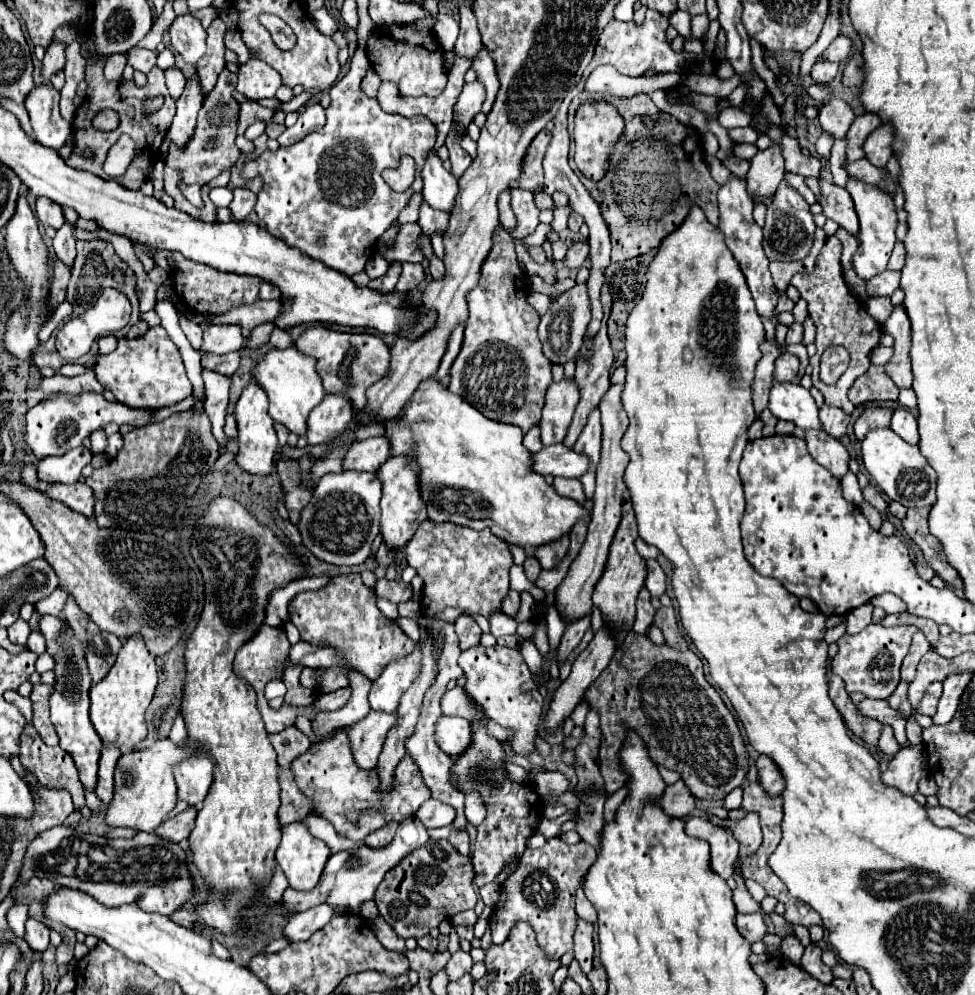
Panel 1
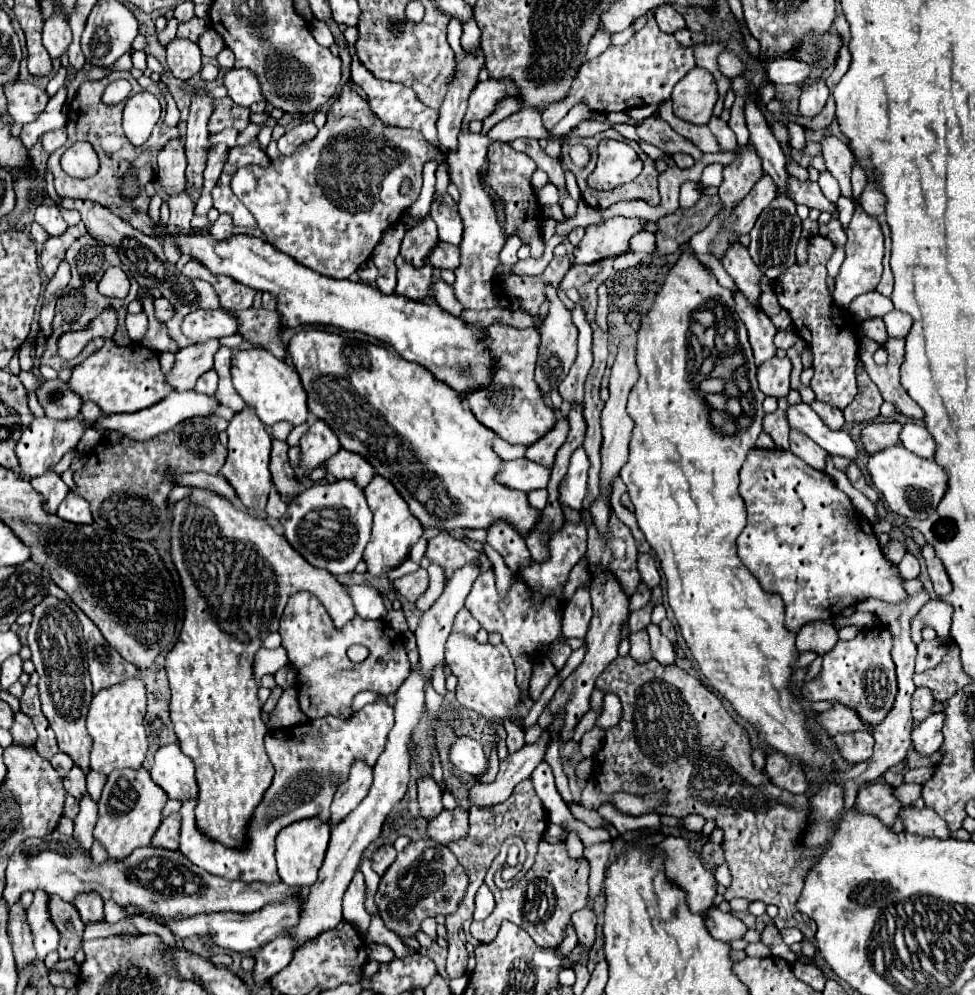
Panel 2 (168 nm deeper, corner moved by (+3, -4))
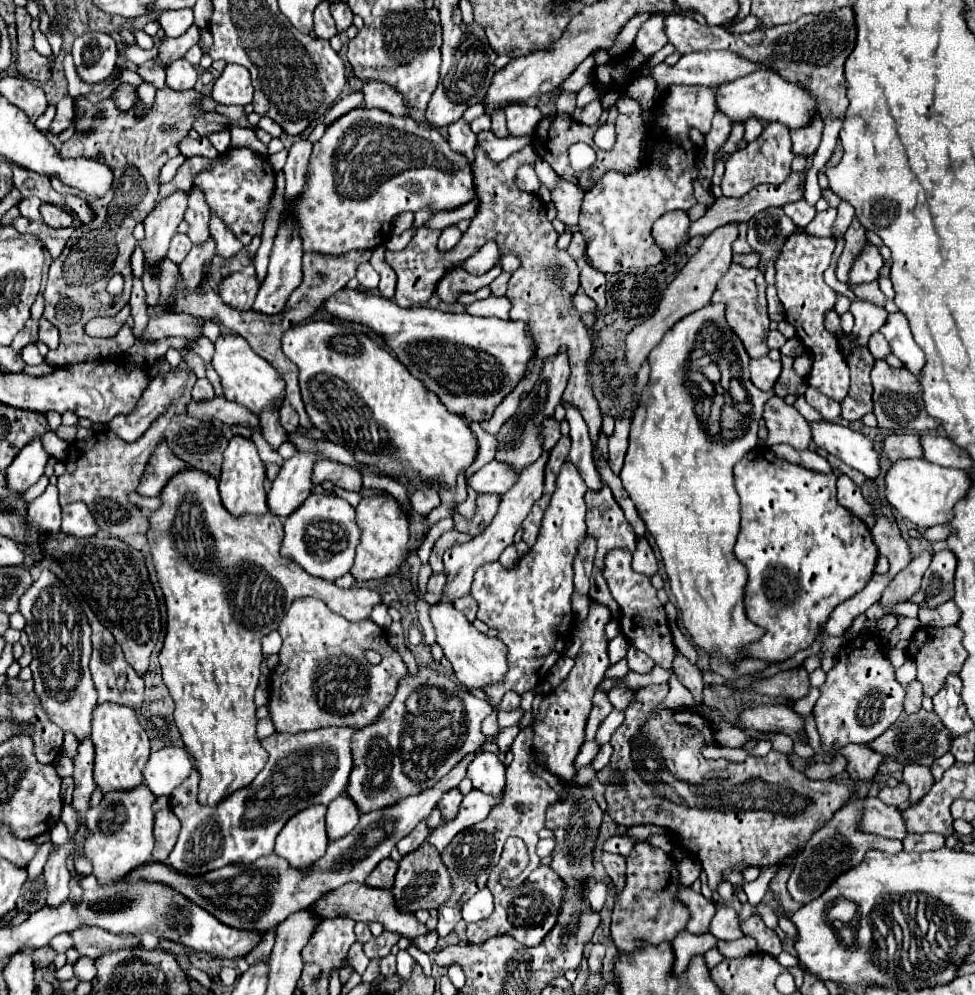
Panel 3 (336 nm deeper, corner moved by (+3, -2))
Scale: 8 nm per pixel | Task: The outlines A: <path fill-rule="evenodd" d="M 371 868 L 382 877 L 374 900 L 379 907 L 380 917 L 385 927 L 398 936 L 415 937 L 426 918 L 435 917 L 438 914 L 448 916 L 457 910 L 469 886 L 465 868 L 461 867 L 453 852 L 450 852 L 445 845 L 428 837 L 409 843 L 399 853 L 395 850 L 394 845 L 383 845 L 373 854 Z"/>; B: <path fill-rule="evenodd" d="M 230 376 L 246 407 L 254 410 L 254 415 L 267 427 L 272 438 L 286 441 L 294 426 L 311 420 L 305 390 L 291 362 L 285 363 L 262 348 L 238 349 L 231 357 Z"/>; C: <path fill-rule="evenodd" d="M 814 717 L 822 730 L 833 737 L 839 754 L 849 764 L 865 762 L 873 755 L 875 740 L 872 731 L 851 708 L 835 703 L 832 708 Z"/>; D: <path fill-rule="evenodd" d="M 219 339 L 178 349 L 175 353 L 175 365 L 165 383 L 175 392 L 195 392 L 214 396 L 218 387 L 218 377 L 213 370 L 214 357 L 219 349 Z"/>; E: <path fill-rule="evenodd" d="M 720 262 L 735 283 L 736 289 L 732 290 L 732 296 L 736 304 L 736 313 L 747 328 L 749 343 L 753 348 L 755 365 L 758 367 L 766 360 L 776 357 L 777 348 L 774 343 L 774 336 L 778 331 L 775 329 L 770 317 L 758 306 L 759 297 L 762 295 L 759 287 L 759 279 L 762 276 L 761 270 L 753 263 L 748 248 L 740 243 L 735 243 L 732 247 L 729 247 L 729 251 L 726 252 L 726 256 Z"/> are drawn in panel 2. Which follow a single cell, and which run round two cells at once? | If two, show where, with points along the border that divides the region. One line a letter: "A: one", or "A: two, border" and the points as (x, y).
A: two, border (397, 853), (389, 865), (382, 876)
B: two, border (294, 425), (286, 420), (281, 420), (276, 421), (267, 428)
C: two, border (867, 728), (840, 732), (832, 736)
D: two, border (212, 369), (206, 371), (196, 381), (195, 388)
E: two, border (736, 289), (740, 290), (757, 304)

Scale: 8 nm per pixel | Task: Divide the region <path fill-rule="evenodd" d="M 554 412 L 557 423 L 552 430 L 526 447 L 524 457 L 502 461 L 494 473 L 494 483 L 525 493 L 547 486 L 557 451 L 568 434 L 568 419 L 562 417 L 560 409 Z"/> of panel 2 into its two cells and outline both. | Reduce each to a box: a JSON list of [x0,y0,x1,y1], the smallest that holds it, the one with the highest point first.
[[524,409,568,468],[494,457,552,493]]

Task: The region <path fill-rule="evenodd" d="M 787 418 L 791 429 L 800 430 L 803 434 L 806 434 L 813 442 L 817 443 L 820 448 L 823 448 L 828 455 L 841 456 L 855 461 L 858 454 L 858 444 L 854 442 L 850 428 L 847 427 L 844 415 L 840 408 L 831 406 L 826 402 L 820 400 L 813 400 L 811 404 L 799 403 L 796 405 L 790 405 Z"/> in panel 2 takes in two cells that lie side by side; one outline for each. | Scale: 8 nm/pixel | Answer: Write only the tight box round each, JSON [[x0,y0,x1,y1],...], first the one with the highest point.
[[811,400,847,429],[787,403,858,461]]

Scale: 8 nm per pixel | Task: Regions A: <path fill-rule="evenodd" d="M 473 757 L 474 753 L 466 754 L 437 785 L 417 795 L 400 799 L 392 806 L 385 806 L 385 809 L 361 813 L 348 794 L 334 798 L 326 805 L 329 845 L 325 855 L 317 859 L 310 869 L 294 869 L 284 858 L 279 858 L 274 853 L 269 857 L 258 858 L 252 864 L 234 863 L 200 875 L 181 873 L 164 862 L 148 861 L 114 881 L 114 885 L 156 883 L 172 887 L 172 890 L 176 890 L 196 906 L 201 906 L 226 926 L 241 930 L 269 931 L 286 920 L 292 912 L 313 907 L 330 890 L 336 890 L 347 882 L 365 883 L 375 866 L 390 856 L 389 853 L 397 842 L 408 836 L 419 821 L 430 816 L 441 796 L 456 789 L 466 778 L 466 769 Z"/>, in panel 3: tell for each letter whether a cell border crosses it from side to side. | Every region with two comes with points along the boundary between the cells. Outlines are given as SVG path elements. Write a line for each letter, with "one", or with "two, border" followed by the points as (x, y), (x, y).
A: two, border (362, 813), (351, 831), (342, 837), (330, 841)

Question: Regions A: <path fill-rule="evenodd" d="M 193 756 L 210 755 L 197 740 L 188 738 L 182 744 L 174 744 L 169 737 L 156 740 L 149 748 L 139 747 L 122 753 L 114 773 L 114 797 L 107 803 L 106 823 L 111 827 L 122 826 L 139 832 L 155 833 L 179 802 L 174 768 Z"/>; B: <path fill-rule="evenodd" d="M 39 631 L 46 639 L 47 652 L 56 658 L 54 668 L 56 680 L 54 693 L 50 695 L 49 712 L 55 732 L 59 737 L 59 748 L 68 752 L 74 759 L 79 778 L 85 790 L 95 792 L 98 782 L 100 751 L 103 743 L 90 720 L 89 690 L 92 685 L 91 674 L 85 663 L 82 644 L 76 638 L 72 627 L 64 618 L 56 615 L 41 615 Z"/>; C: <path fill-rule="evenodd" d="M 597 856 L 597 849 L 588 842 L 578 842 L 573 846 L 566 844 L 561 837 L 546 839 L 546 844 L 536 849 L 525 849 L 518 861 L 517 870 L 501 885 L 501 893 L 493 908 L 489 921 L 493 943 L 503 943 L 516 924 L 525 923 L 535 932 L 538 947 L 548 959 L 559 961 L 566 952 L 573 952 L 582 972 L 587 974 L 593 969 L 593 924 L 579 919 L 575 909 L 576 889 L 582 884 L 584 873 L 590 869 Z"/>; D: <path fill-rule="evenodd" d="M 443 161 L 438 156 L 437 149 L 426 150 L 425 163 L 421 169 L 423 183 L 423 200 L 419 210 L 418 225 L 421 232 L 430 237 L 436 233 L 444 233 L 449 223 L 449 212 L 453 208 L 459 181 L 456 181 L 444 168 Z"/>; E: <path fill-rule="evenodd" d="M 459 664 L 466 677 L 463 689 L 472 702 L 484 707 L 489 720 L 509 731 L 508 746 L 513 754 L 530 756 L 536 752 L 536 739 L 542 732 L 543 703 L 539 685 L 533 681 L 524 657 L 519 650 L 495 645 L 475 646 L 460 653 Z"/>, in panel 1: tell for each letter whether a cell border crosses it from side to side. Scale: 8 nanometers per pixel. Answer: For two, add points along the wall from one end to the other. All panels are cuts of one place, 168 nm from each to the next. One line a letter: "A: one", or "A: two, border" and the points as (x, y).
A: one
B: one
C: two, border (579, 919), (572, 937), (572, 951)
D: two, border (424, 201), (426, 200), (434, 207), (448, 213)
E: one

